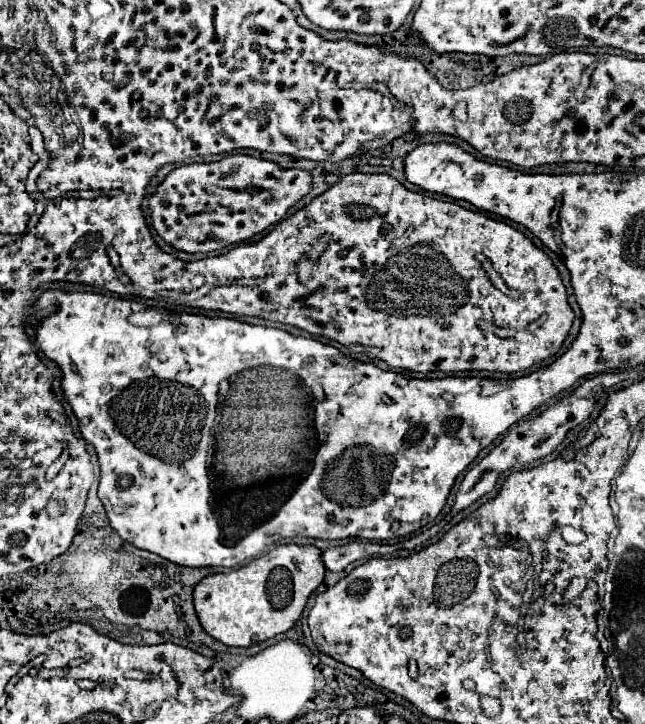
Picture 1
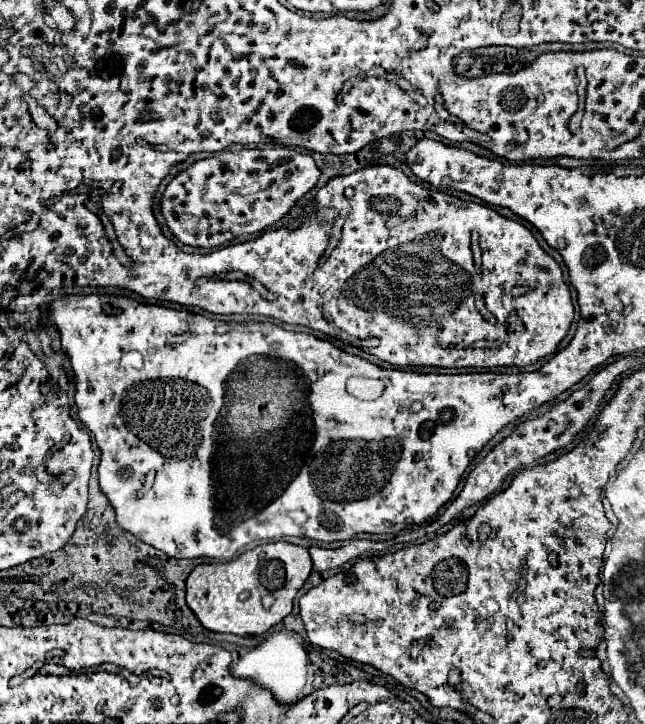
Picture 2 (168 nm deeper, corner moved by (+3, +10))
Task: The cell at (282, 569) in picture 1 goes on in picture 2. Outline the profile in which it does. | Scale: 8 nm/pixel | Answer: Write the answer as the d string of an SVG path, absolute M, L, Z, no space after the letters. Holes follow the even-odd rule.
M269 542L255 546L253 550L243 552L235 560L223 562L223 564L201 564L195 566L193 572L187 578L187 604L197 616L197 620L213 632L231 632L239 636L251 636L251 634L265 634L271 626L281 622L285 616L293 610L293 598L299 592L299 588L305 584L313 570L313 562L309 556L309 550L303 546L295 546L289 542ZM249 592L247 600L241 600L239 594Z

